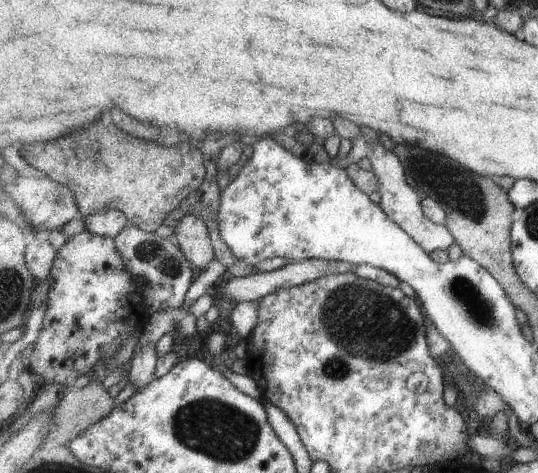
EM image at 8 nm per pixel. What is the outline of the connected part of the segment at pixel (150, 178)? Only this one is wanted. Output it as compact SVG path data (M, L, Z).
M105 114L93 128L77 130L49 144L18 146L19 153L30 166L71 188L82 218L101 210L117 209L127 215L130 223L145 232L155 232L164 224L167 214L203 184L205 153L196 139L166 147L121 130L109 118L111 114Z

